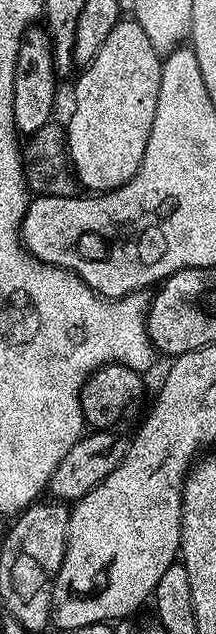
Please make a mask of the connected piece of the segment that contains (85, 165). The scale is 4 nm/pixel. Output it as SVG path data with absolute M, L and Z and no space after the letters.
M120 20L109 32L101 52L73 82L76 92L76 108L65 126L67 153L80 187L88 186L91 192L106 192L125 185L137 172L145 156L145 144L149 144L149 132L153 128L153 116L157 112L157 98L161 88L161 56L153 48L145 28L134 20Z

